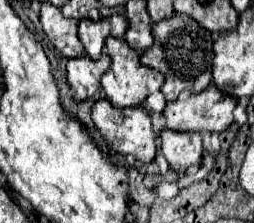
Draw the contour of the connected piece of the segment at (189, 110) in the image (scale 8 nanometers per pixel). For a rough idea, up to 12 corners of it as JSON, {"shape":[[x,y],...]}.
{"shape":[[214,84],[166,104],[166,128],[222,132],[238,100]]}

